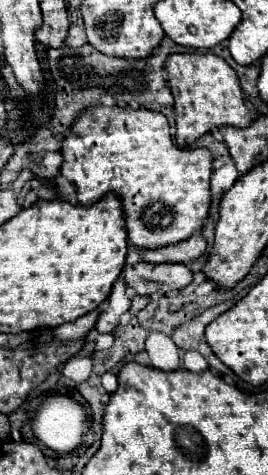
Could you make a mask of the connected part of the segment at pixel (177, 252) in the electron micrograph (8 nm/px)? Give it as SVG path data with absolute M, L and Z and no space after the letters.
M200 232L192 234L188 240L156 250L140 250L146 262L150 264L164 264L164 262L182 262L182 264L192 264L206 252L206 240Z

